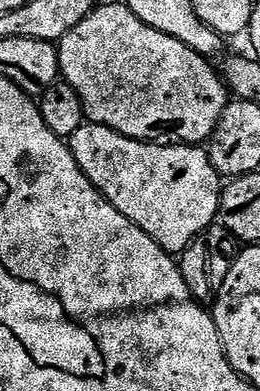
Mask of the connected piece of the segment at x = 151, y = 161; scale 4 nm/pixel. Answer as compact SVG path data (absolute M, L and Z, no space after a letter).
M85 124L74 132L70 139L74 160L82 168L85 176L98 188L98 192L126 220L138 224L146 236L150 236L168 254L179 256L185 248L199 238L209 226L217 221L220 213L220 191L222 179L214 168L207 149L200 144L157 144L139 142L122 136L105 126Z

